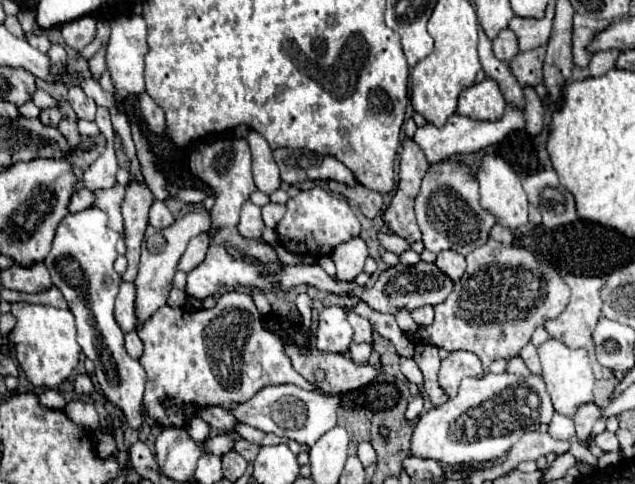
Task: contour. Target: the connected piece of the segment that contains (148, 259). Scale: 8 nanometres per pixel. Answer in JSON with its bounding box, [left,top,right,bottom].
[135,210,211,326]

